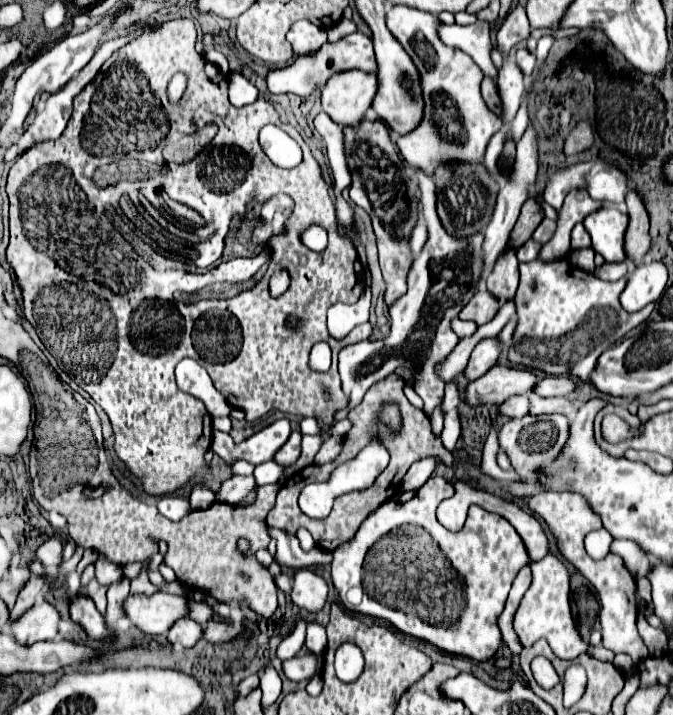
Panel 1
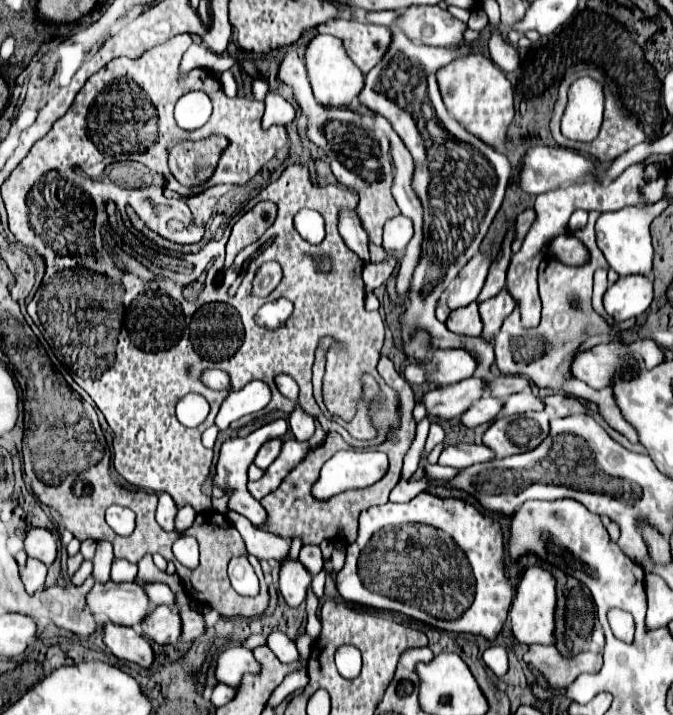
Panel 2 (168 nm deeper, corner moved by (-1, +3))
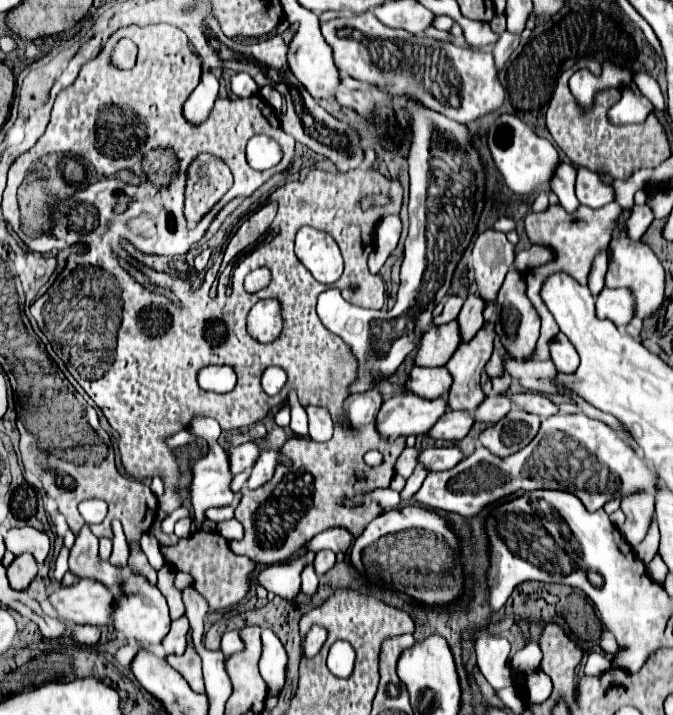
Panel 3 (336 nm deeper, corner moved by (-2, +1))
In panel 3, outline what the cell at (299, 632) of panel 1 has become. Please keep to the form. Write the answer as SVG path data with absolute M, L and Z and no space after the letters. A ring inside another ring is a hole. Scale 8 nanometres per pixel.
M228 631L222 637L222 653L224 655L232 655L236 653L236 649L240 649L240 637L238 631Z

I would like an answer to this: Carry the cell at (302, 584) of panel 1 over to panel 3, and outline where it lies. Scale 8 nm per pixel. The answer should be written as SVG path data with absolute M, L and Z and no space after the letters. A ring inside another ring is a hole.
M307 552L300 557L296 557L296 561L258 569L252 575L252 583L260 585L266 591L270 591L274 595L280 595L284 599L294 599L300 591L300 573L302 573L304 565L310 563L314 557L314 552Z

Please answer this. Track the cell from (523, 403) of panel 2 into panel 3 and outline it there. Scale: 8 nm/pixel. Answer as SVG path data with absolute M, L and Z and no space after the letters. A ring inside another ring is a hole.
M488 395L476 409L474 409L474 421L484 423L496 423L500 421L508 411L512 409L512 401L506 395Z

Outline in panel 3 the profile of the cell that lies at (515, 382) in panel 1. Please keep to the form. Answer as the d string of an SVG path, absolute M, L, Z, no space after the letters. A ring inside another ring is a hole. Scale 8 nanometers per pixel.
M402 393L382 403L376 417L376 427L384 439L422 435L446 411L448 407L444 405L444 397L438 397L436 401L424 401L414 393Z

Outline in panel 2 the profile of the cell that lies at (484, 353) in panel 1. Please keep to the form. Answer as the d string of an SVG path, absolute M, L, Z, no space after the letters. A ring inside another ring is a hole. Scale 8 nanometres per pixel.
M439 349L435 351L435 359L423 365L423 369L411 363L405 369L405 377L409 379L409 383L423 383L425 379L439 385L451 385L471 377L475 369L477 359L465 349Z

